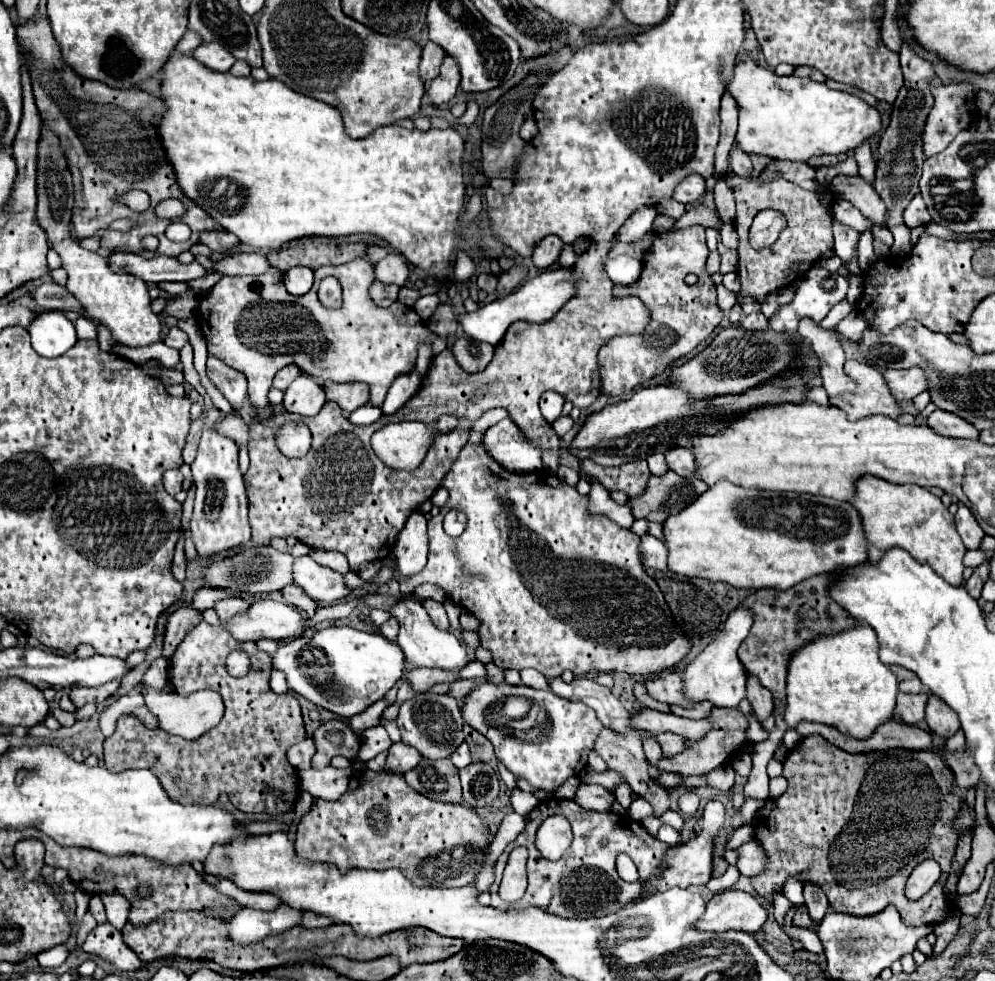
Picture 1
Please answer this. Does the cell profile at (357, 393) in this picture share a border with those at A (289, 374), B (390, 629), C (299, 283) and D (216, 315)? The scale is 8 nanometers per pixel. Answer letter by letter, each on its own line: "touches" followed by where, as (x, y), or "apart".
A: apart
B: apart
C: apart
D: touches (351, 382)

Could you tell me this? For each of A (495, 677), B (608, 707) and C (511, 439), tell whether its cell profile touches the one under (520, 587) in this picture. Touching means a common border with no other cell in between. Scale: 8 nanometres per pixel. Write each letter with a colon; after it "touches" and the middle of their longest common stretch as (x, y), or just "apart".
A: touches (496, 665)
B: touches (582, 675)
C: touches (495, 459)

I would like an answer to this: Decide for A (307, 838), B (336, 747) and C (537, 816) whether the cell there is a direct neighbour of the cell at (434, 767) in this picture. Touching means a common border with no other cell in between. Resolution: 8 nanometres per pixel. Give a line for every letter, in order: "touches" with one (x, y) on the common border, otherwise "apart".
A: touches (425, 795)
B: apart
C: apart

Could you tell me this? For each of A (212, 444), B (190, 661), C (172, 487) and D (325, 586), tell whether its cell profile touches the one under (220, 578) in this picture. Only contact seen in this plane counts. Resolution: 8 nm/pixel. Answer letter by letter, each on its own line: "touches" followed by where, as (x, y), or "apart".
A: touches (230, 551)
B: apart
C: apart
D: touches (290, 570)

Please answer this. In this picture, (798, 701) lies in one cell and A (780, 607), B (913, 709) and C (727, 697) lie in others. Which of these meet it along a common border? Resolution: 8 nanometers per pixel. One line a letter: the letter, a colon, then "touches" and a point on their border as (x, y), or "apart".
A: touches (802, 648)
B: touches (895, 704)
C: apart

